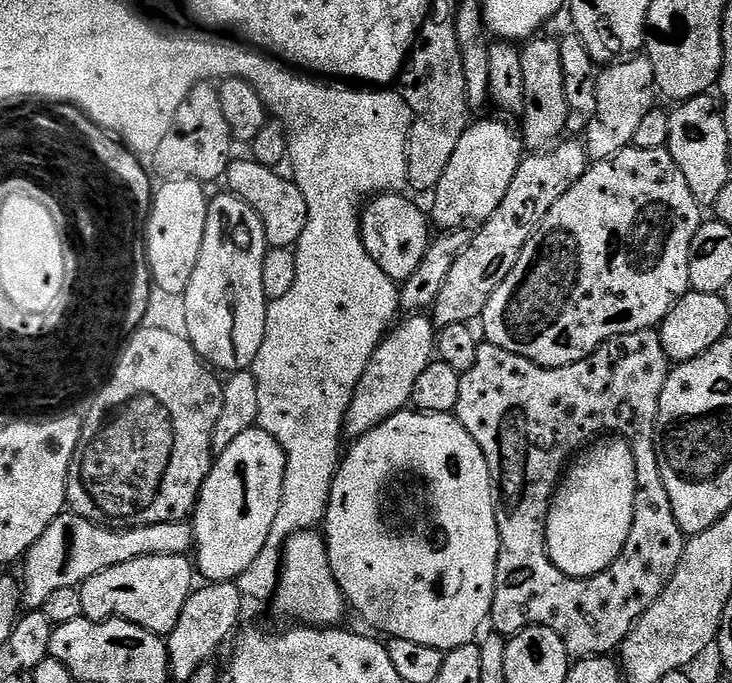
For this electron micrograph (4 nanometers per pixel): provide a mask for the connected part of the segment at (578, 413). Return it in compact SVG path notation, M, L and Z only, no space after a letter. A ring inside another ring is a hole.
M656 328L615 336L582 362L561 368L543 368L487 342L478 346L474 366L461 375L454 415L466 430L470 430L470 438L482 446L486 466L490 466L492 475L500 553L490 624L496 627L493 629L499 635L511 638L524 628L549 628L564 639L569 657L607 656L619 649L638 618L658 602L662 590L666 590L670 578L674 578L674 570L678 570L678 562L682 562L686 533L678 526L678 518L674 518L674 506L670 506L670 494L666 494L666 482L662 482L662 470L656 457L656 419L669 371L670 361L666 350L662 350ZM605 434L621 437L634 454L634 522L622 554L614 558L609 568L596 576L579 580L558 570L548 557L546 518L566 465L581 449Z

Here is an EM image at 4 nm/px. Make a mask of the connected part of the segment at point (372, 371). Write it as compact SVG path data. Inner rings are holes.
M412 314L402 320L376 347L354 390L350 410L344 419L345 437L364 436L370 429L386 422L386 418L405 411L409 407L414 385L418 383L422 370L426 370L426 366L434 359L437 329L431 319L424 314Z

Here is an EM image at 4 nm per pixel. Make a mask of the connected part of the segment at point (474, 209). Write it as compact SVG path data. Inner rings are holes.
M480 120L469 123L467 130L458 138L454 154L450 154L450 166L431 193L430 220L440 230L464 230L473 224L479 226L498 210L510 182L526 155L519 131L500 120Z

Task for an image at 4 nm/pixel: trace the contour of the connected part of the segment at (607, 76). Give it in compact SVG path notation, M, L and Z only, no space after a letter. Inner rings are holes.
M644 54L607 65L597 75L596 85L598 104L588 131L582 136L582 143L593 161L605 160L629 147L642 118L646 118L648 111L654 107L655 100L652 99L658 96L652 64Z

